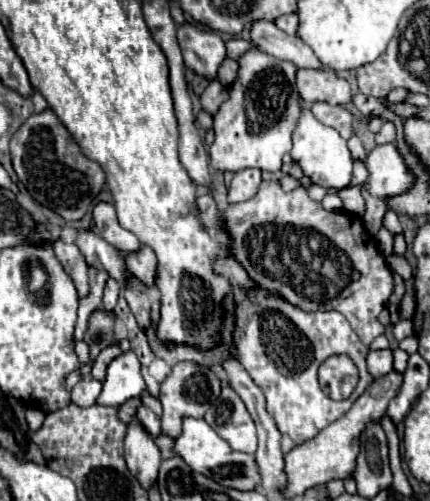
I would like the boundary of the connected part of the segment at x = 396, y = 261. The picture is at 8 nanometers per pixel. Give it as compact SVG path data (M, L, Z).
M390 255L386 261L388 261L388 267L390 267L394 273L398 273L400 277L404 277L406 281L412 277L412 267L408 265L408 261L406 261L404 257L400 257L400 255Z

